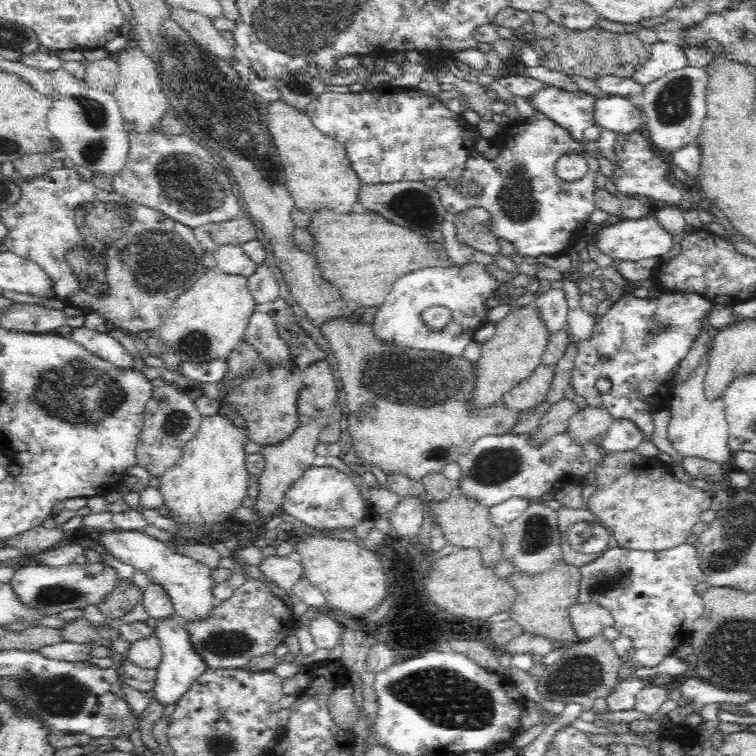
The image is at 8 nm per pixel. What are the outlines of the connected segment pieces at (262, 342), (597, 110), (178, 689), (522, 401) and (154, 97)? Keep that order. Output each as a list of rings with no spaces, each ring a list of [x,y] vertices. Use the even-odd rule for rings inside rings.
[[[257,307],[248,319],[243,340],[256,345],[265,360],[282,361],[290,358],[290,351],[278,333],[269,313],[260,312]]]
[[[620,96],[605,97],[594,102],[594,125],[618,135],[628,135],[644,128],[640,109],[632,100]]]
[[[168,618],[158,622],[154,629],[161,645],[161,659],[156,668],[156,684],[154,686],[154,700],[164,708],[170,708],[181,701],[184,694],[192,687],[201,674],[207,669],[204,663],[191,651],[187,634],[178,618]]]
[[[538,366],[536,370],[514,386],[502,397],[502,405],[506,410],[521,413],[536,410],[544,404],[550,390],[555,369],[552,366]]]
[[[127,46],[120,50],[115,62],[119,67],[119,80],[113,97],[119,105],[123,126],[127,132],[148,131],[169,111],[169,101],[163,92],[158,64],[140,47]]]

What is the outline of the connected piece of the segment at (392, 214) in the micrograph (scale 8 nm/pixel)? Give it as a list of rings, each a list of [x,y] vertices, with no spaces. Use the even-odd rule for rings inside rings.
[[[402,181],[374,184],[374,186],[360,186],[356,199],[358,199],[358,204],[362,204],[362,208],[366,208],[366,211],[376,212],[388,222],[414,233],[417,232],[426,238],[430,236],[430,232],[439,230],[440,223],[447,216],[436,190],[422,182]]]

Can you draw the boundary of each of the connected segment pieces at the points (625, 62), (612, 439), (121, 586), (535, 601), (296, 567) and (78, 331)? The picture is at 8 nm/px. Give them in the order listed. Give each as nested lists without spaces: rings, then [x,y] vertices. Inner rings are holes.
[[[530,11],[529,22],[534,25],[534,42],[546,52],[562,52],[562,56],[572,56],[566,60],[544,60],[539,65],[552,71],[562,72],[570,77],[582,76],[584,79],[600,81],[606,76],[631,78],[636,67],[649,58],[648,46],[636,38],[634,34],[612,34],[602,32],[600,28],[590,27],[588,30],[575,31],[550,19],[544,11]]]
[[[613,421],[605,432],[599,444],[607,453],[630,452],[641,442],[641,432],[628,421]]]
[[[116,578],[110,591],[99,598],[97,607],[105,618],[119,619],[133,610],[141,600],[142,588],[131,579]]]
[[[560,562],[554,569],[541,576],[530,578],[522,573],[513,572],[508,578],[508,585],[514,589],[514,601],[508,613],[508,621],[516,622],[522,632],[545,638],[552,644],[575,644],[580,640],[575,635],[568,617],[568,608],[576,604],[580,575],[578,567]]]
[[[280,554],[262,556],[257,568],[264,579],[278,584],[288,593],[292,590],[292,584],[303,575],[303,569],[295,556],[282,557]]]
[[[83,326],[73,329],[70,337],[80,343],[85,350],[118,367],[131,367],[133,364],[132,356],[122,344],[102,329],[94,330]]]

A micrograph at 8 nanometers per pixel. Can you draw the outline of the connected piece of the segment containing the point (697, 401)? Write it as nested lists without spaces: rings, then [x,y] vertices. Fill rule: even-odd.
[[[704,358],[690,379],[672,387],[669,402],[671,417],[667,426],[667,438],[672,450],[683,461],[703,460],[728,468],[733,460],[733,450],[728,446],[729,434],[724,405],[721,400],[706,402],[702,386],[706,369],[707,360]]]

